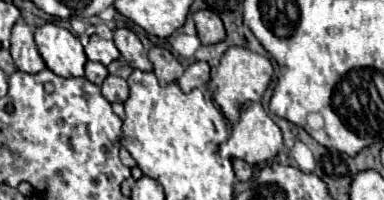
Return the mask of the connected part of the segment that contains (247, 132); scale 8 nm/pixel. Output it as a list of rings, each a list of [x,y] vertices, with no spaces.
[[[252,102],[242,110],[240,120],[232,126],[232,132],[230,132],[228,140],[220,146],[220,156],[222,158],[242,158],[248,164],[260,164],[260,162],[272,160],[278,154],[280,148],[282,148],[282,132],[280,132],[280,128],[264,112],[260,102]]]

